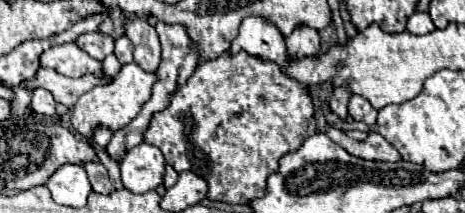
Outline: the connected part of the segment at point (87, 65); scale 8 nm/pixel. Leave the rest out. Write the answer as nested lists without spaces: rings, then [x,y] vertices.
[[[63,43],[63,45],[53,45],[45,49],[39,55],[39,65],[51,67],[65,77],[77,77],[77,75],[85,75],[91,71],[103,71],[101,61],[89,57],[75,43]]]

